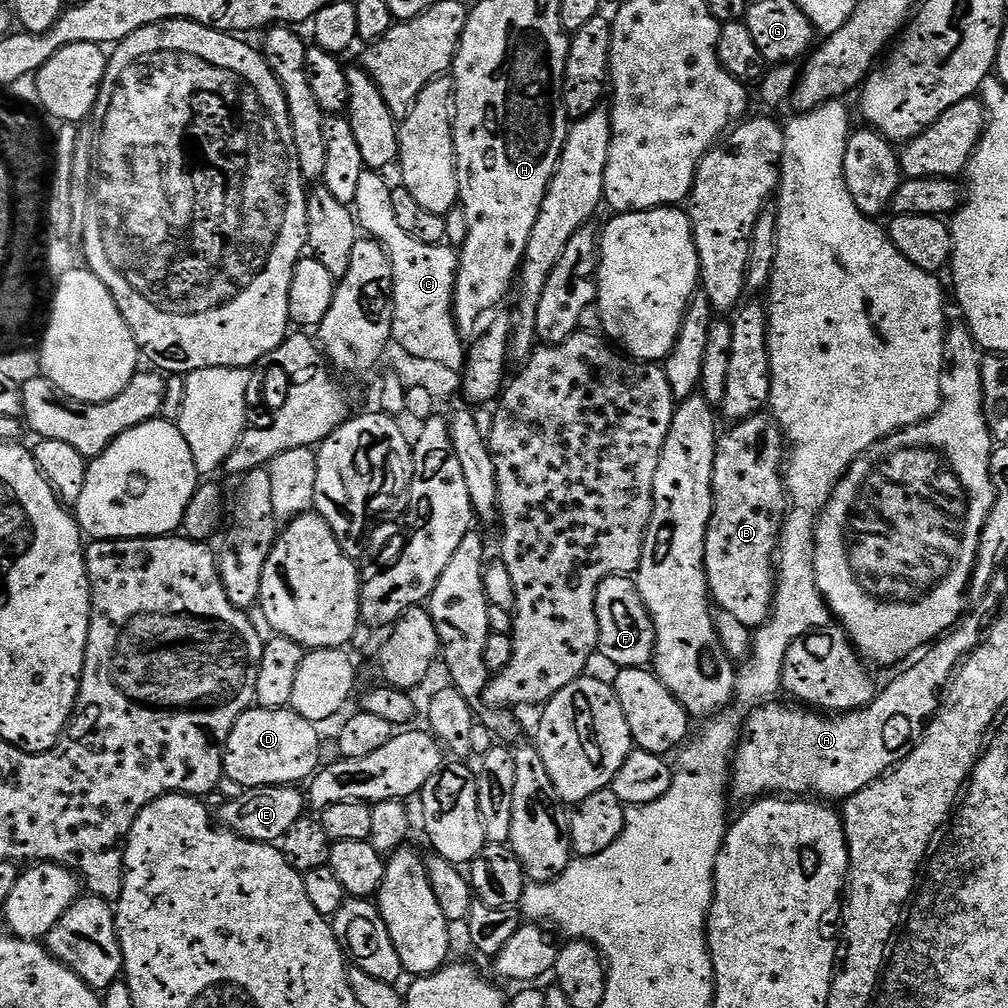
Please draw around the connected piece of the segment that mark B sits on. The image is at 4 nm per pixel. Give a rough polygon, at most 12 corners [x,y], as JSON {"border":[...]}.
{"border":[[771,415],[719,437],[704,543],[710,595],[772,616],[790,511]]}

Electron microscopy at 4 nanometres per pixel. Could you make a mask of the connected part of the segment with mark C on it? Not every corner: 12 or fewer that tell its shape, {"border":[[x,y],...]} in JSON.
{"border":[[366,170],[357,225],[394,270],[392,339],[456,374],[466,348],[452,299],[460,258],[410,237],[392,188]]}

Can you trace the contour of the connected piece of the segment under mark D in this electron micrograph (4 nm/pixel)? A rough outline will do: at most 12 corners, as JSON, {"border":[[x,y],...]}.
{"border":[[253,706],[224,747],[247,790],[311,781],[320,732],[290,707]]}

